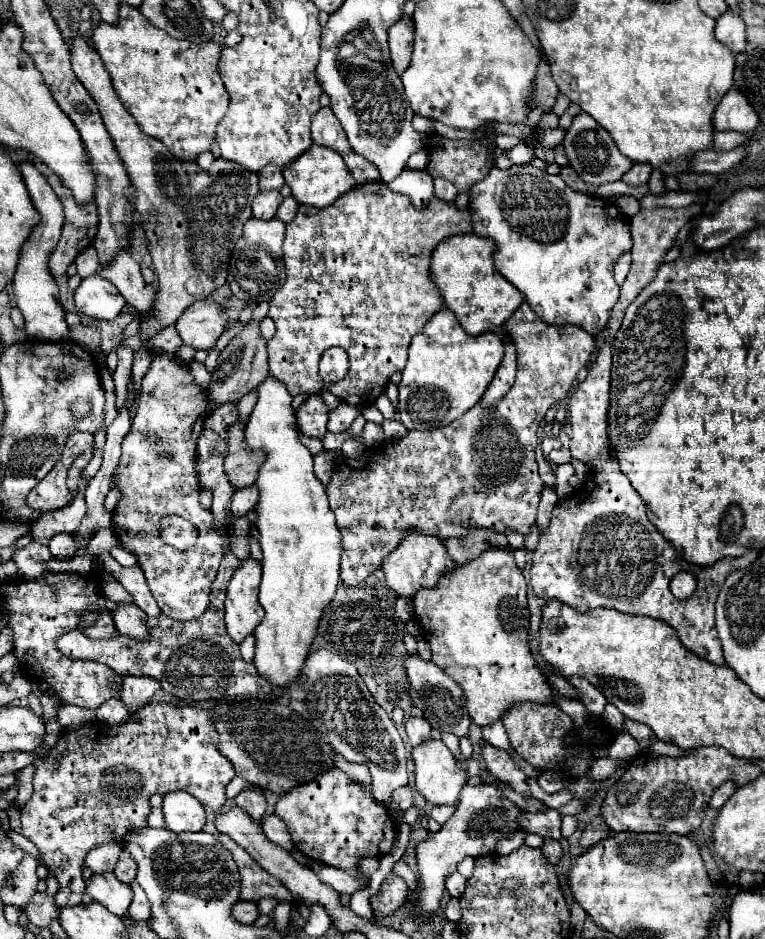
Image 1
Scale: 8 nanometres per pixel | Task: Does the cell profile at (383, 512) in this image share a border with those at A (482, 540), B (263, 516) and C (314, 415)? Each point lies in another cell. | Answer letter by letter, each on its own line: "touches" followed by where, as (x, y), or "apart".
A: touches (474, 526)
B: touches (338, 528)
C: apart

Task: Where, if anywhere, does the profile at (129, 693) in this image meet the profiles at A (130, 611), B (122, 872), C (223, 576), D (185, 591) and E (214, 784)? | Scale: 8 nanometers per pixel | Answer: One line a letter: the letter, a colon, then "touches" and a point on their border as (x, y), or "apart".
A: apart
B: apart
C: touches (144, 675)
D: apart
E: touches (141, 706)

